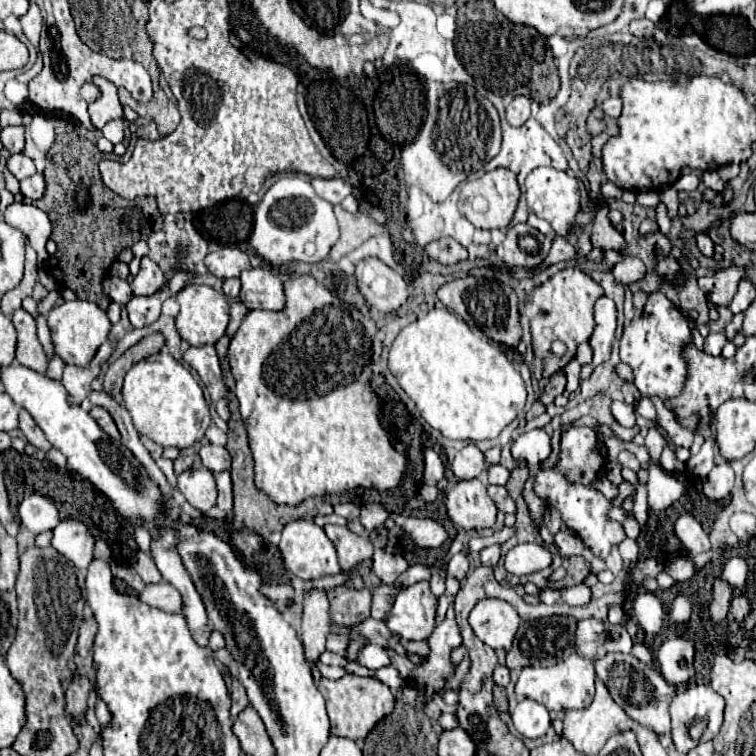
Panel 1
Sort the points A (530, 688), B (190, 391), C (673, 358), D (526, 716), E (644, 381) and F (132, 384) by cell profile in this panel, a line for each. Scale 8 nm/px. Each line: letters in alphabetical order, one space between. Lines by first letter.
A
B F
C E
D

